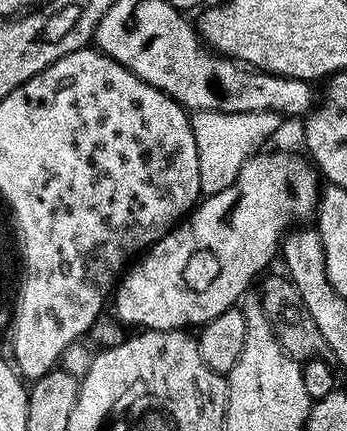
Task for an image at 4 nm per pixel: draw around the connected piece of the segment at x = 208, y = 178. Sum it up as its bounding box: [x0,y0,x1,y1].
[190,111,283,195]

